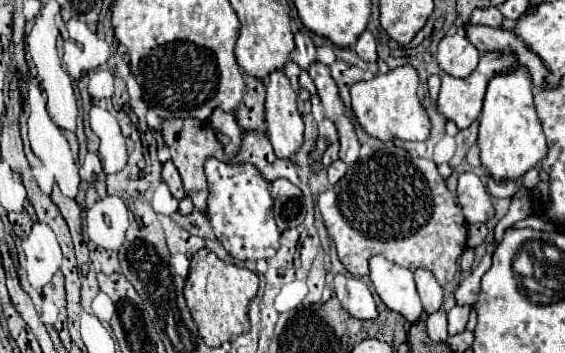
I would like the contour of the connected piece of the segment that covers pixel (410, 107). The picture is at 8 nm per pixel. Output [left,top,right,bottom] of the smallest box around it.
[349,66,429,142]

